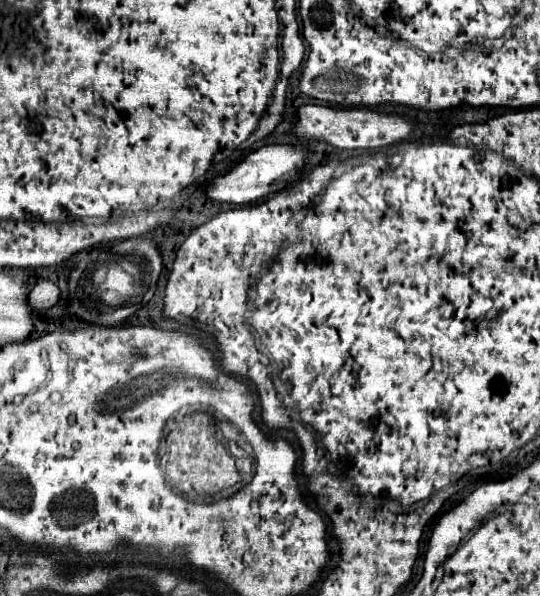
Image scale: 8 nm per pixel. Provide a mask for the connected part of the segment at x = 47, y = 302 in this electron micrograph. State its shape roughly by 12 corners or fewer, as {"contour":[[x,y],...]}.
{"contour":[[39,281],[27,295],[33,309],[49,309],[59,301],[59,287]]}

